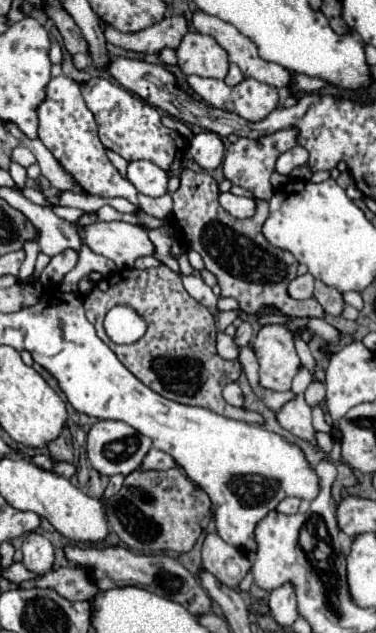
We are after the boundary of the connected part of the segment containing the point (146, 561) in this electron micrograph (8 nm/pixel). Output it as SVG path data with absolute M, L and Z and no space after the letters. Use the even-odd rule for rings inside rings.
M67 545L65 555L69 561L75 561L77 565L89 569L91 579L103 591L107 591L111 587L133 585L133 587L143 587L151 593L157 593L161 597L169 597L171 601L181 603L195 617L205 615L211 609L211 599L209 599L207 591L195 581L195 577L179 561L175 561L167 555L135 555L135 553L127 551L125 547L105 547L105 549L87 547L87 549L81 549L77 545Z

